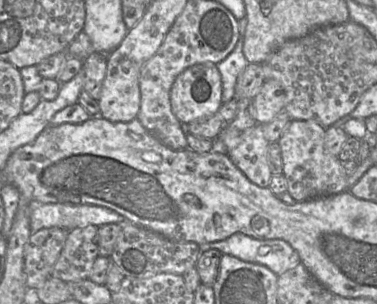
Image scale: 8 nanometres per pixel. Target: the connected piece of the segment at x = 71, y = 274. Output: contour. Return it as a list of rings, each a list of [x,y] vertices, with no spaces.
[[[89,225],[68,231],[65,245],[56,261],[51,278],[66,283],[88,279],[99,256],[96,235],[99,226]]]

